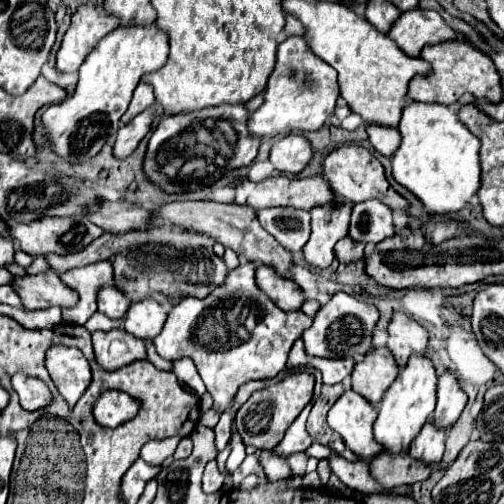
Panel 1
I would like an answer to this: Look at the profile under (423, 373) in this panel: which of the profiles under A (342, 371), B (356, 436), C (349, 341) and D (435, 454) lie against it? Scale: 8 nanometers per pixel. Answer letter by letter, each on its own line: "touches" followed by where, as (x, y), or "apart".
A: apart
B: touches (372, 431)
C: apart
D: touches (418, 433)

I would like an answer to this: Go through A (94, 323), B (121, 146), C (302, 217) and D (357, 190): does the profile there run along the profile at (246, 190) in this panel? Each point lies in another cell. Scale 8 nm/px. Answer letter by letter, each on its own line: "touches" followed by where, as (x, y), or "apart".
A: apart
B: apart
C: touches (284, 206)
D: touches (331, 187)

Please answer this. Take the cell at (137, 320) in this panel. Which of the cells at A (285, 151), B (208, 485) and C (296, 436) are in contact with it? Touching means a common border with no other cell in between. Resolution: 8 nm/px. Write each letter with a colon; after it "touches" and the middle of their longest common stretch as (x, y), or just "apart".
A: apart
B: apart
C: apart

